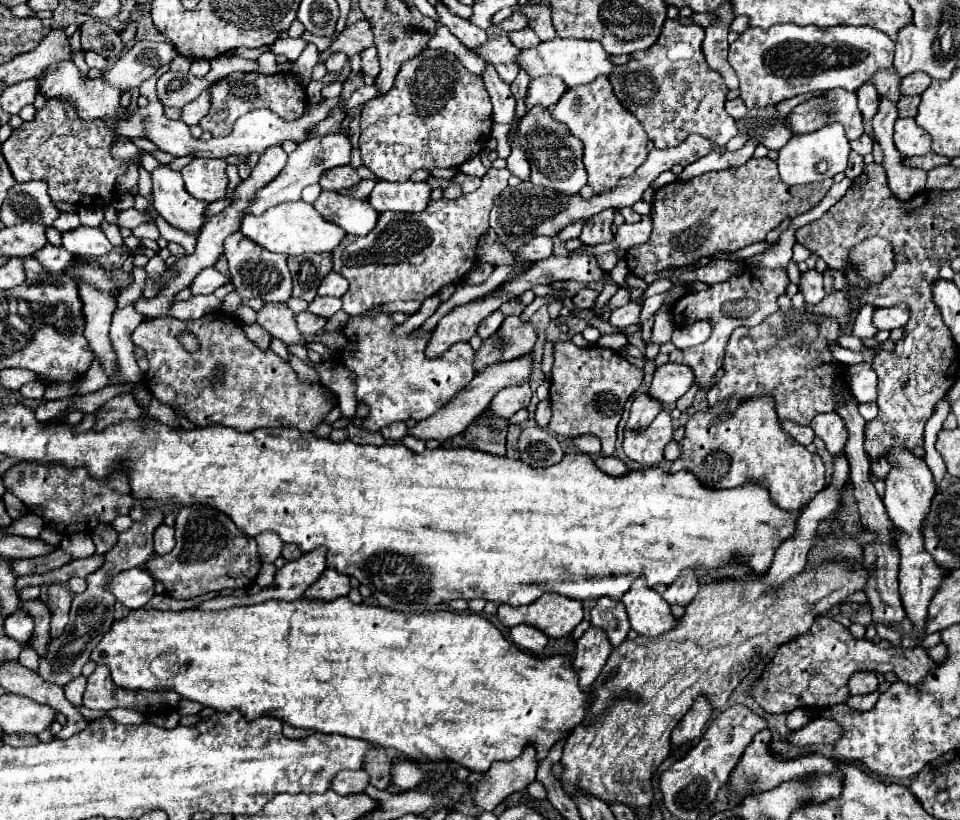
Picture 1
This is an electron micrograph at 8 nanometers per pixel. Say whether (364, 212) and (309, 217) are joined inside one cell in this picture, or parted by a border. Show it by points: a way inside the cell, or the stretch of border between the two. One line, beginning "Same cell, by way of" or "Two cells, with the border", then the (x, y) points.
Two cells, with the border (314, 205), (314, 207), (325, 217), (325, 220), (333, 222), (333, 224), (337, 224), (338, 227), (343, 228), (343, 230), (346, 232), (346, 235)

